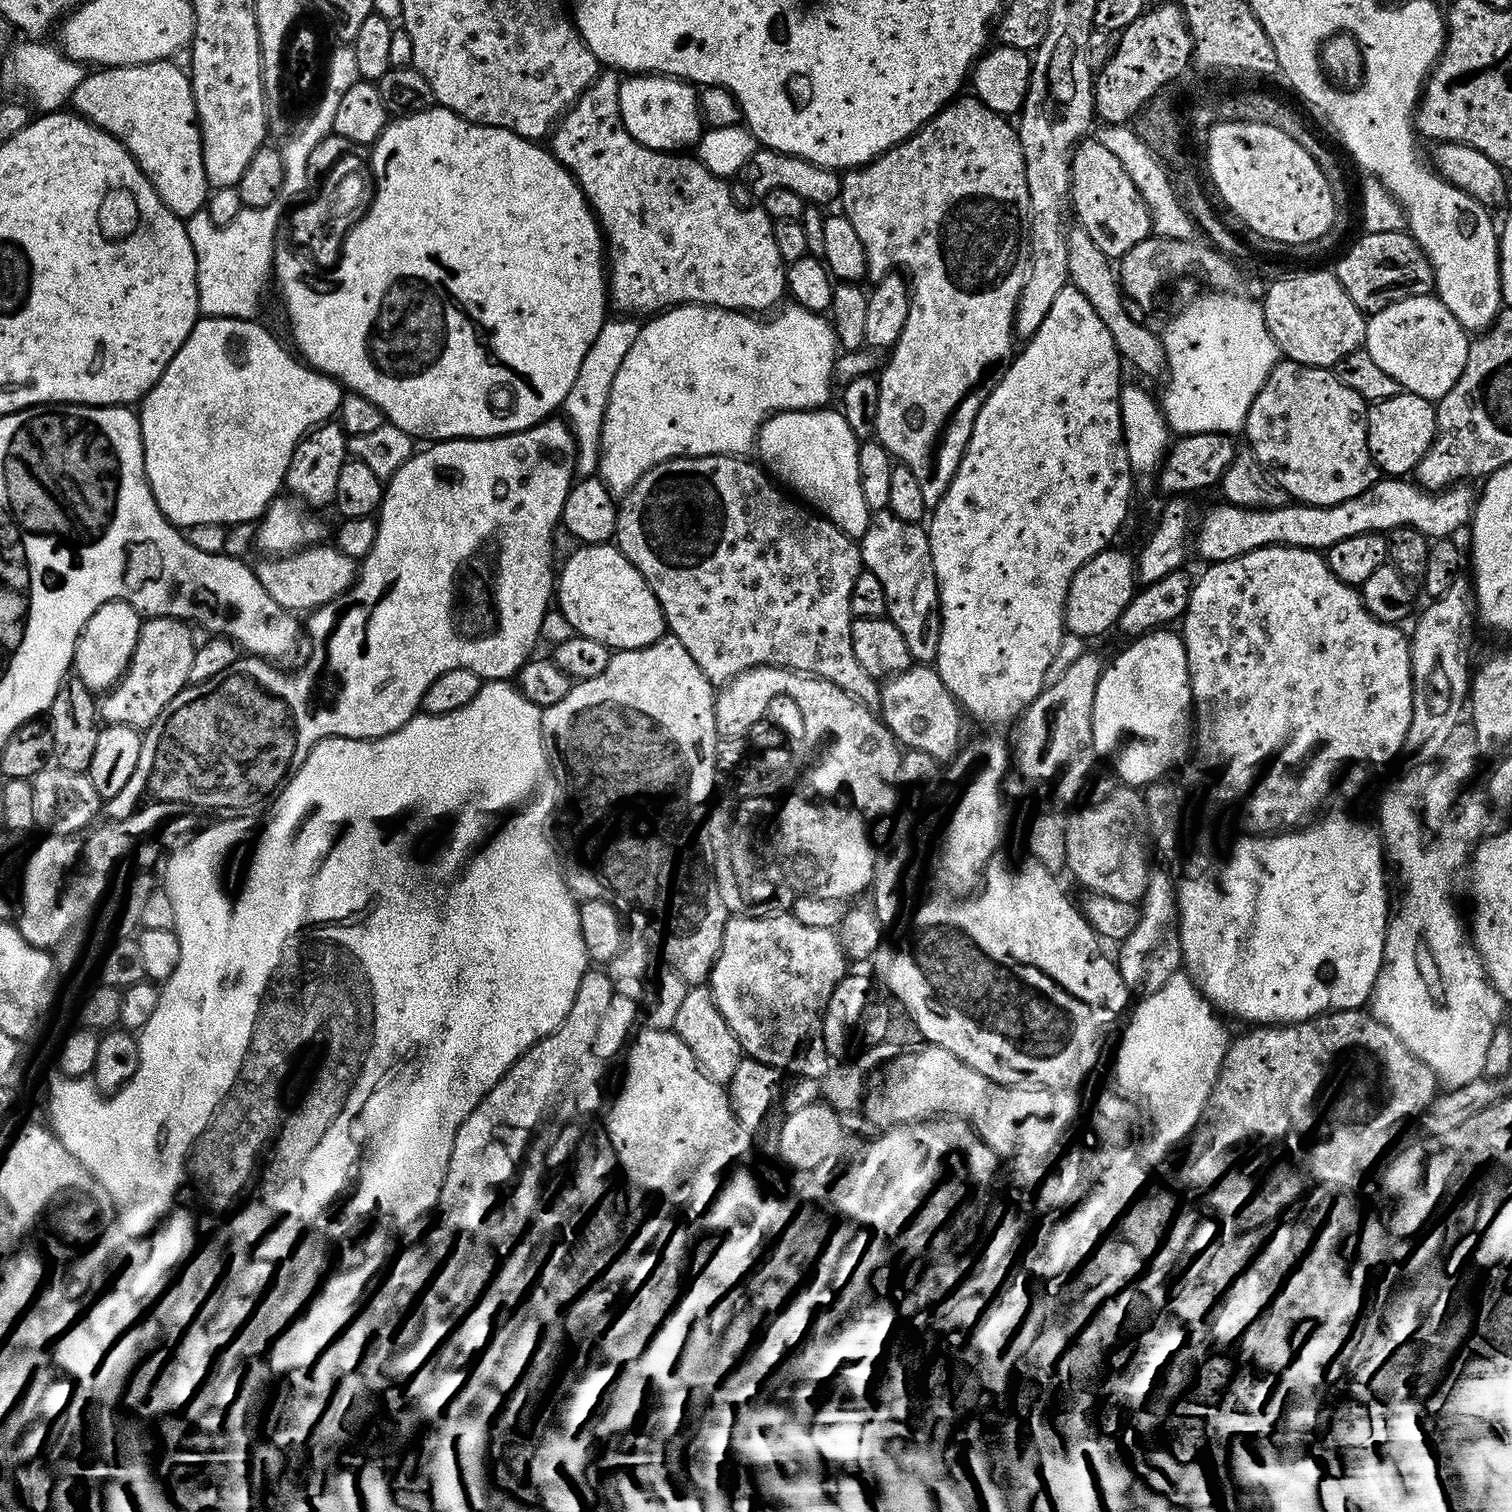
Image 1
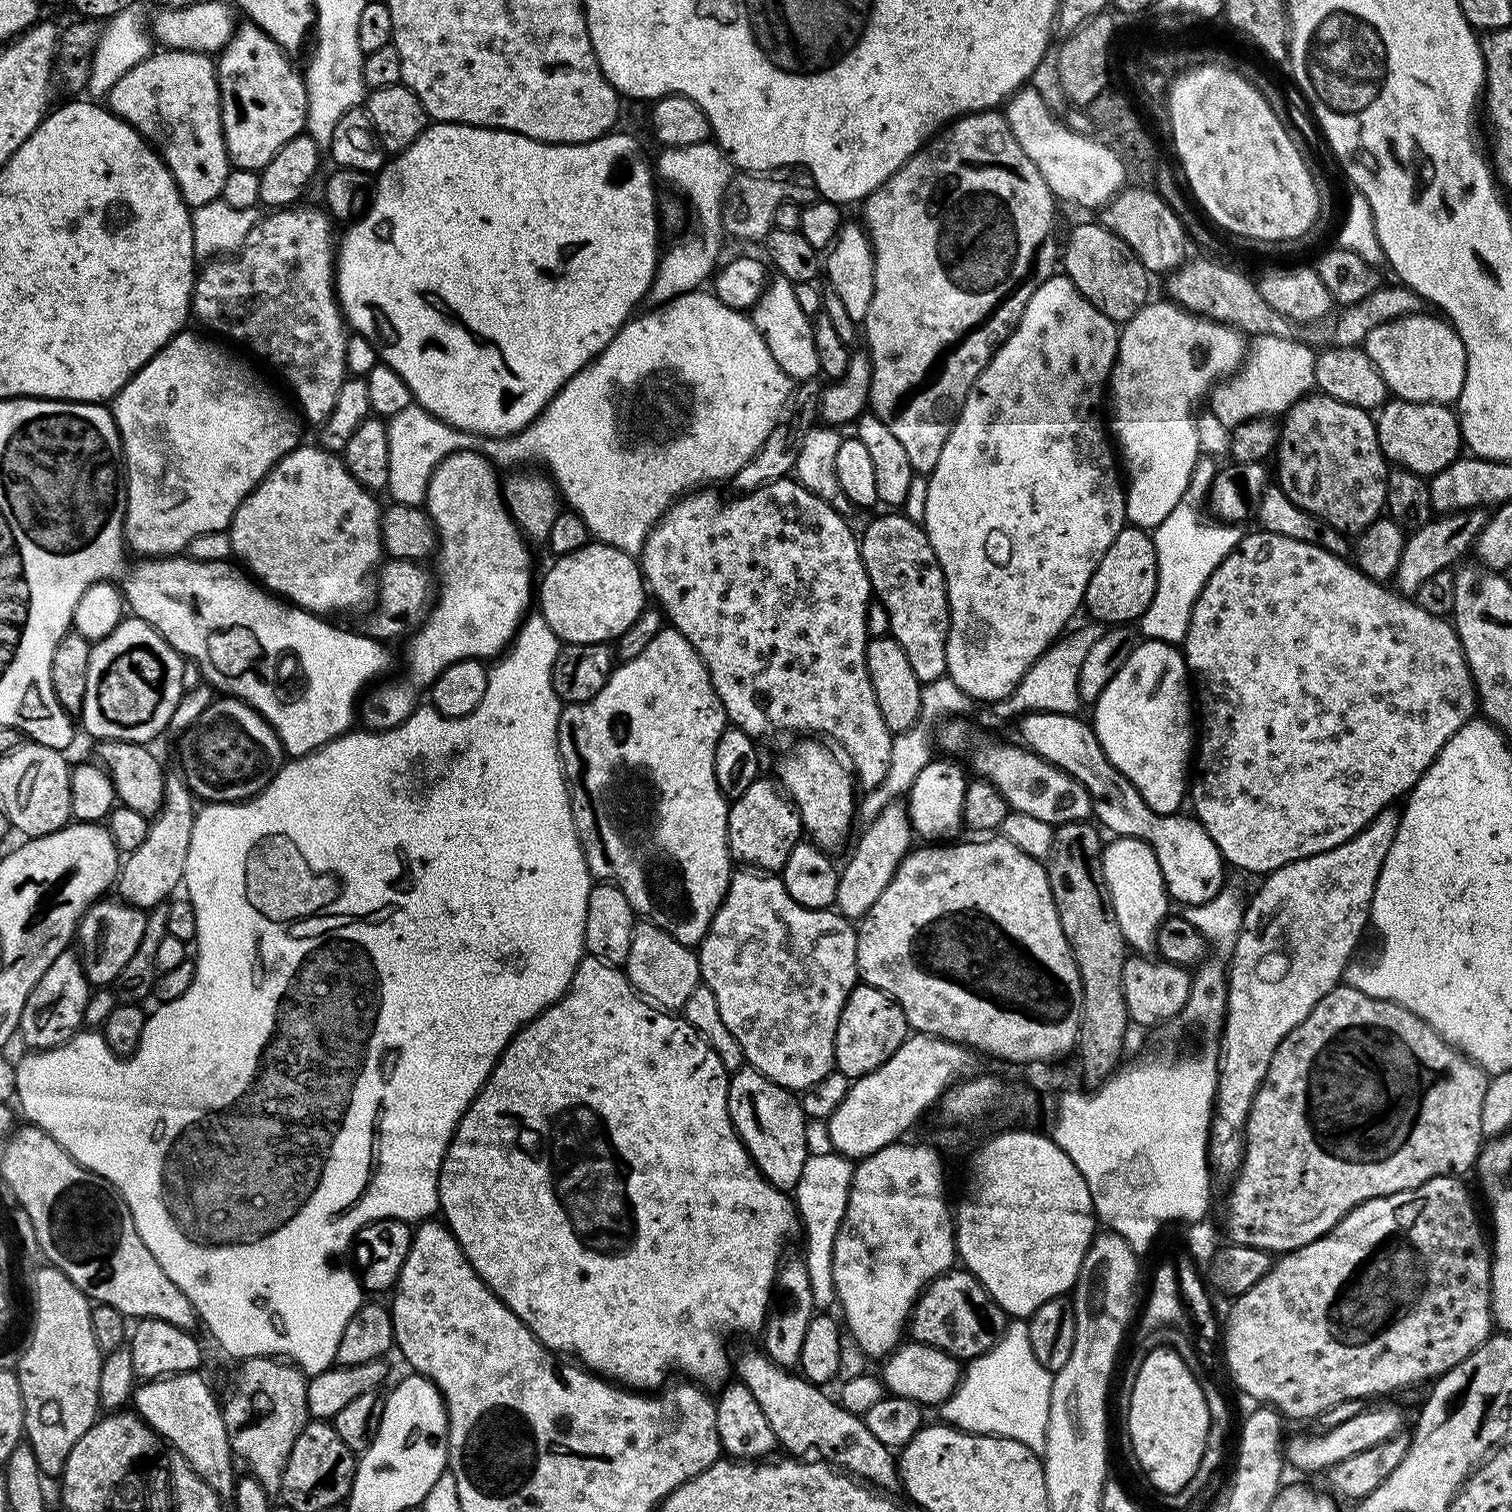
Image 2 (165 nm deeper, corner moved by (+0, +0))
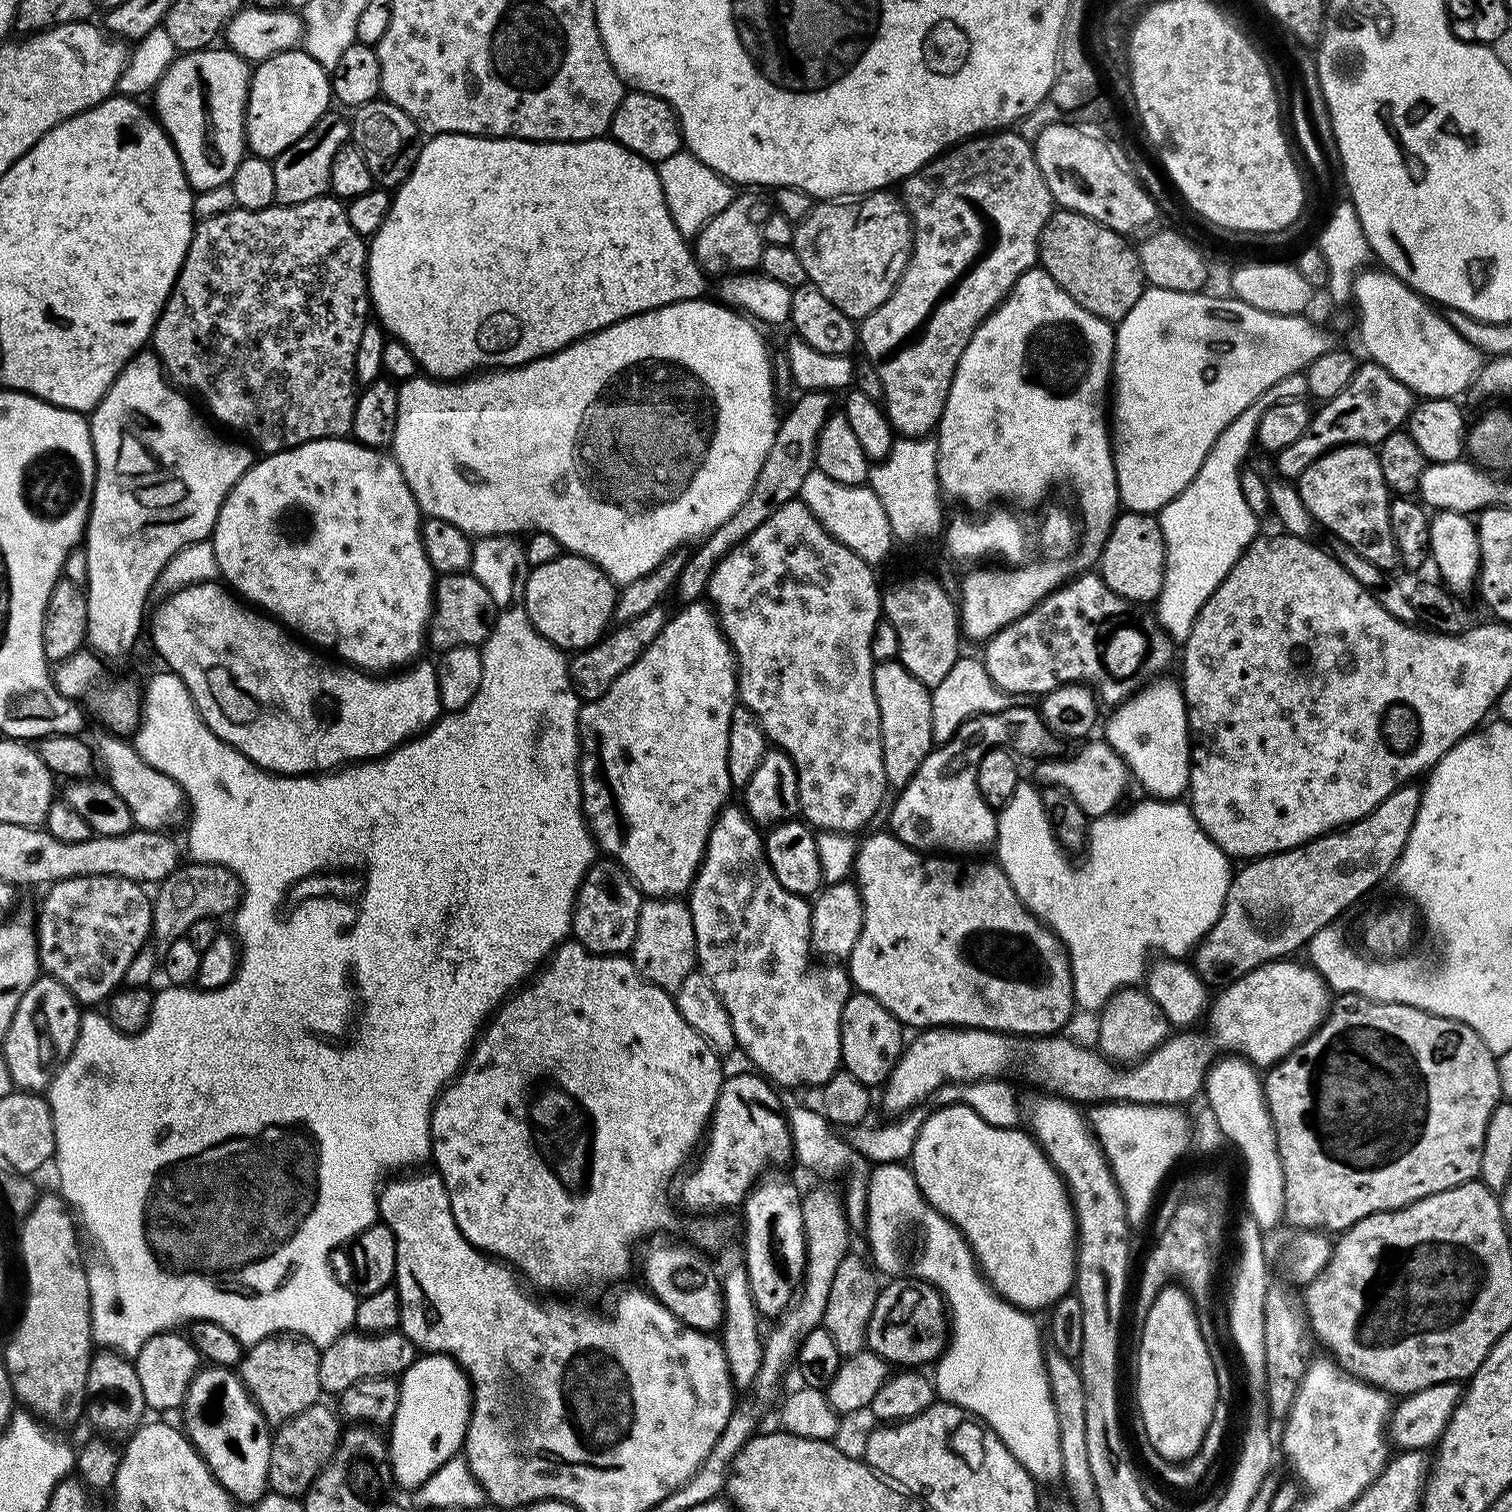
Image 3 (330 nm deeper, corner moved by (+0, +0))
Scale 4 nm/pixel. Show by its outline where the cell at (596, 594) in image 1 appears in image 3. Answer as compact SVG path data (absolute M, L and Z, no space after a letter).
M562 554L524 577L522 607L542 638L561 650L579 650L595 644L609 631L617 595L617 585L594 562L584 556Z

